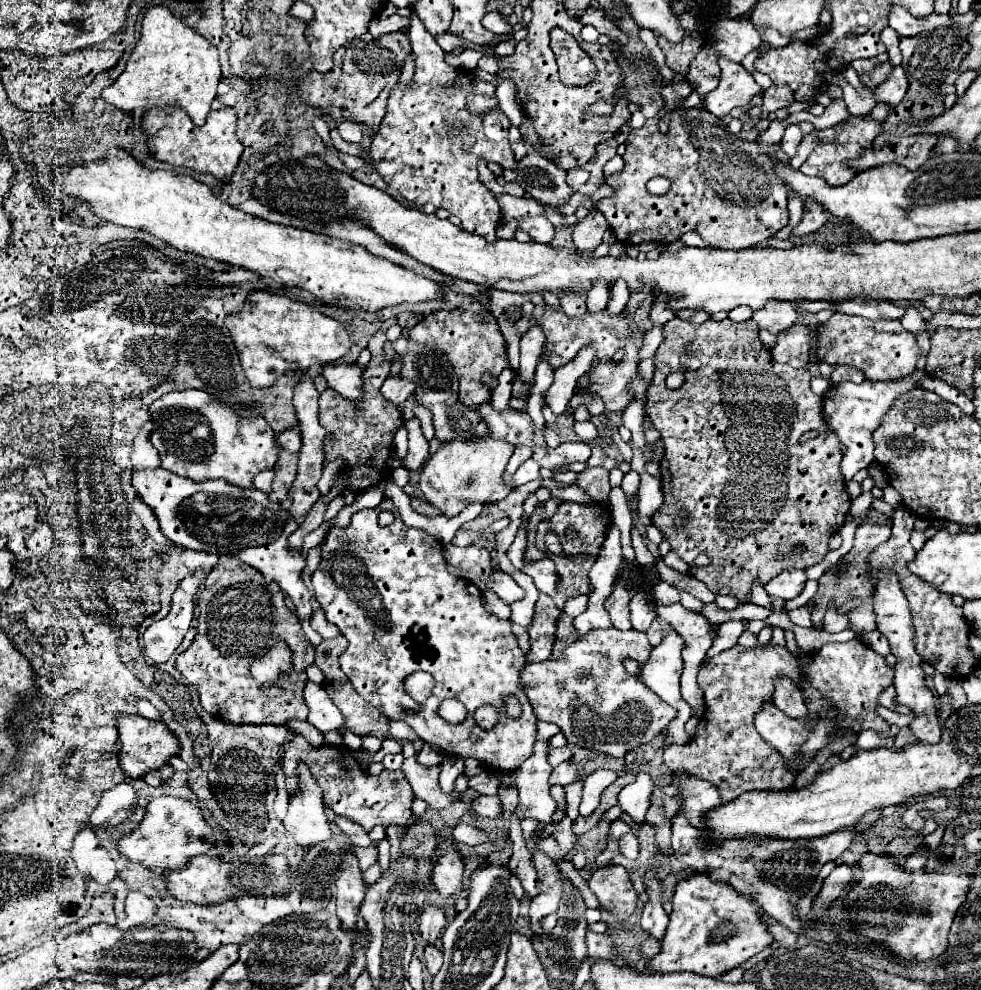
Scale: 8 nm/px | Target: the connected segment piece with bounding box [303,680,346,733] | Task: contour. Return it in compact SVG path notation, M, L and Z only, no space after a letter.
M307 681L303 691L305 703L309 708L307 721L319 731L327 733L331 729L346 729L341 711L333 705L322 684Z

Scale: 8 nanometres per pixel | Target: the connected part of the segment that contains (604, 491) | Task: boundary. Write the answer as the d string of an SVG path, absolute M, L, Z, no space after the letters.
M603 467L585 469L583 473L579 473L579 479L575 481L575 485L579 485L593 501L605 503L609 497L609 491L611 491L609 471Z

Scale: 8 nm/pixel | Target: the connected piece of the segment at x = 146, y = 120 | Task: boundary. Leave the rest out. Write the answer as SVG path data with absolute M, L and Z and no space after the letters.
M179 107L173 109L149 109L143 117L143 131L149 137L149 149L155 159L165 161L175 167L187 167L199 173L211 173L219 181L229 181L235 173L239 157L243 153L243 145L235 135L237 129L237 113L235 109L219 109L207 115L207 123L203 127L193 125L189 115Z

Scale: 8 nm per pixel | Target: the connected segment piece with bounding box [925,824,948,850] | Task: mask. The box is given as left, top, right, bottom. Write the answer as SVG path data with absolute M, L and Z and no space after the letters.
M948 824L940 825L934 832L927 835L925 837L925 842L927 847L936 850L942 843L943 834L947 827L948 827Z

